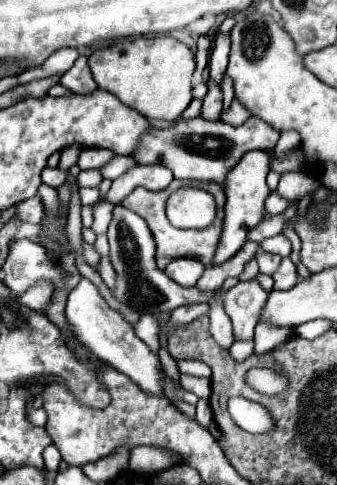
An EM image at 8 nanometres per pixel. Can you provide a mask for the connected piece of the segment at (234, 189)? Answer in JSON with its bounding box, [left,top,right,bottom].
[209,150,269,266]

